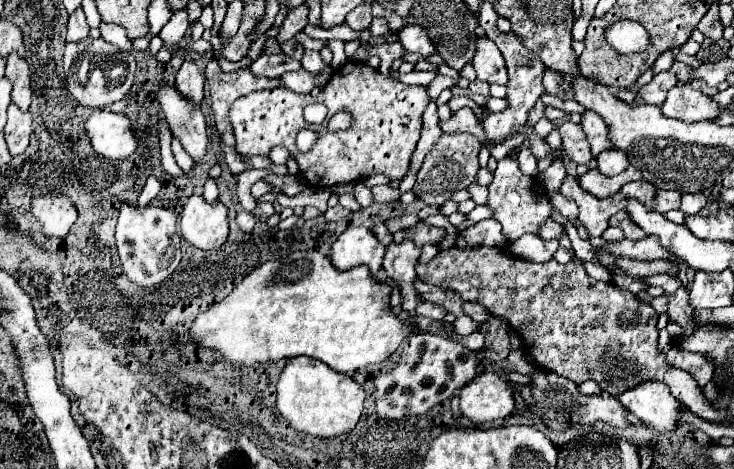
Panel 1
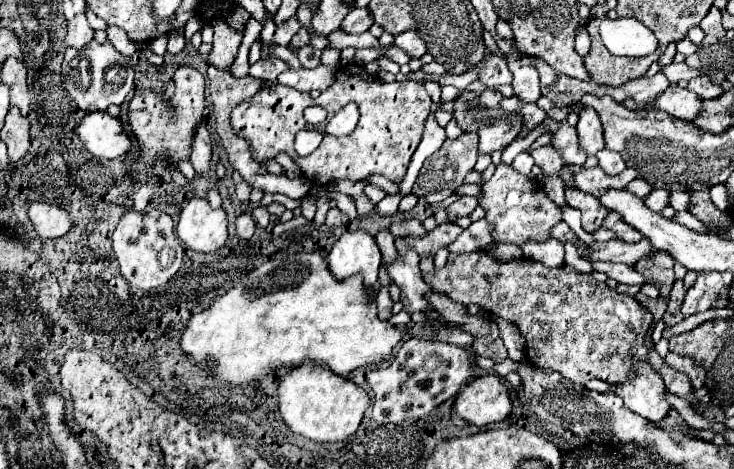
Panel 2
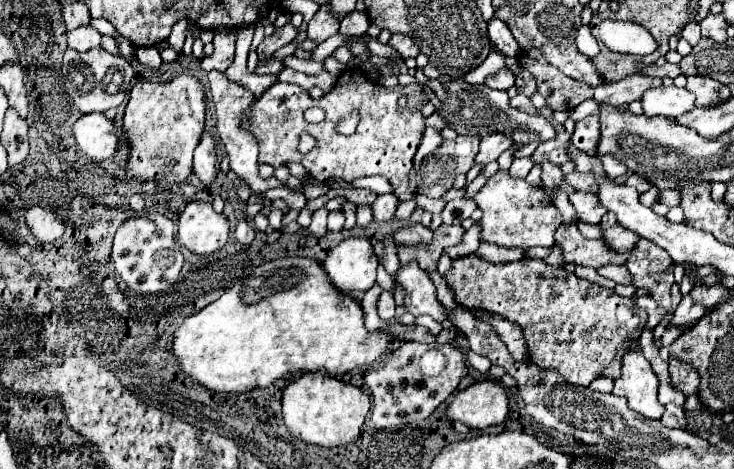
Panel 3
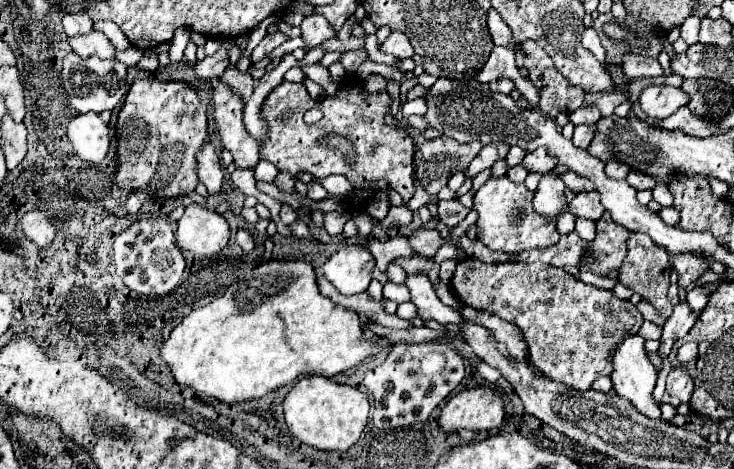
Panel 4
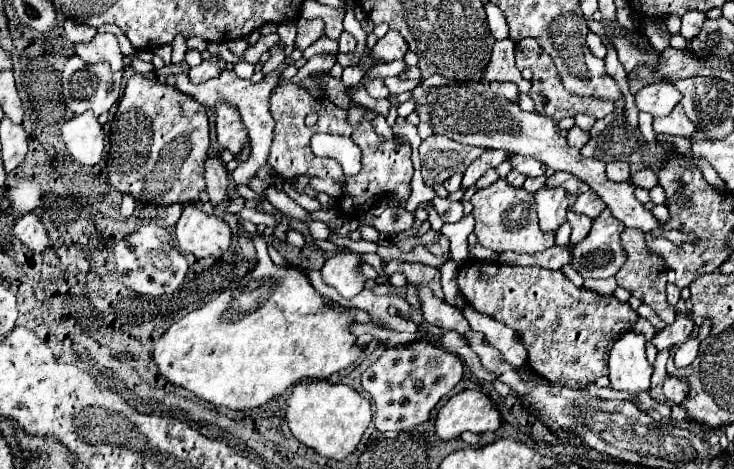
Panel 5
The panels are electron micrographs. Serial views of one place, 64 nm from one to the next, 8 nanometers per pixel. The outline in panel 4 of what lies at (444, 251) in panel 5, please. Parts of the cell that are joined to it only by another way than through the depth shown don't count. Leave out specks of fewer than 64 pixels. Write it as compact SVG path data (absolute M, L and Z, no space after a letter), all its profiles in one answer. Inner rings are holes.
M420 228L420 230L416 230L410 236L410 244L422 256L434 256L444 246L444 240L440 238L438 230L424 230L424 228Z

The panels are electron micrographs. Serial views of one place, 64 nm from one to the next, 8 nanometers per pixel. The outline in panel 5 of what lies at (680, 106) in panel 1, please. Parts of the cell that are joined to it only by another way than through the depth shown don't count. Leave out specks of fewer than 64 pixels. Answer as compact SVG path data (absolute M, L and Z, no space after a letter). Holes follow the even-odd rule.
M650 84L636 92L634 102L640 112L648 112L652 116L670 114L672 108L680 102L680 92L672 84Z

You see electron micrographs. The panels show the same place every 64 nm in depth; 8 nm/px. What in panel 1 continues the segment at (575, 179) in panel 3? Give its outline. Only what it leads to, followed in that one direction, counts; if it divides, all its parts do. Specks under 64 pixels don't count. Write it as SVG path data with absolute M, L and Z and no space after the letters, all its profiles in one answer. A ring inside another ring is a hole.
M628 166L622 174L616 174L612 178L604 176L600 170L588 170L586 174L578 176L580 188L584 188L586 192L590 192L596 198L608 198L608 196L616 194L624 184L634 182L634 180L642 180L642 174L634 166Z

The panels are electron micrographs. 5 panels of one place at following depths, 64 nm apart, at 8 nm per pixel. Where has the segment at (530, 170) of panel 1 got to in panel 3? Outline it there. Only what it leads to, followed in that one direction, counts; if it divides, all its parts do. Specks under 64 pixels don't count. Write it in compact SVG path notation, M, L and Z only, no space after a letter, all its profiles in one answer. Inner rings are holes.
M530 158L514 160L512 166L510 166L510 176L512 176L512 178L526 178L526 174L530 172L532 166L534 166L534 162L532 162Z

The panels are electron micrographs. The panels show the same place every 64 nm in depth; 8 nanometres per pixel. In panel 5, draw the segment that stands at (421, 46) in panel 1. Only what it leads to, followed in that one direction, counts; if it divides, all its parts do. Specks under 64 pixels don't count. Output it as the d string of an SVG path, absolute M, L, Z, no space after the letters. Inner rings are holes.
M388 30L388 34L384 38L380 38L376 42L376 46L368 52L368 58L370 60L378 60L378 62L402 60L406 50L408 50L408 44L404 42L404 38L398 32Z

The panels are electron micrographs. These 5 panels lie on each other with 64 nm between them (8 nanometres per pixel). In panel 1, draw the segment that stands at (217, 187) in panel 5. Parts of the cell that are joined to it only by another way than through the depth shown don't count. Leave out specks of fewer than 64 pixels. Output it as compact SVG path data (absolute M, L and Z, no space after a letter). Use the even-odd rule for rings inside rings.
M162 86L158 90L158 100L174 136L182 142L192 160L196 164L202 164L202 158L208 150L208 134L202 112L188 104L174 88L168 86Z

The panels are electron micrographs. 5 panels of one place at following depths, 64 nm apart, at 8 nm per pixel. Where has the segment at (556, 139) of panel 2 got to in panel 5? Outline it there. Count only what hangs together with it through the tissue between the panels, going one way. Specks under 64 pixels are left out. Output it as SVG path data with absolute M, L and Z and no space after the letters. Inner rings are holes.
M508 156L510 164L514 170L526 174L526 176L544 176L546 166L534 158L524 158L524 156Z

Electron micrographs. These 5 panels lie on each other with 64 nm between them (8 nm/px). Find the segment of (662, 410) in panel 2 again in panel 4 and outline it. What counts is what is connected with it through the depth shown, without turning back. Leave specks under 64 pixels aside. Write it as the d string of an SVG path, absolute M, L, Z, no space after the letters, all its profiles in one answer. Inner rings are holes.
M634 334L624 338L612 356L612 384L618 396L628 398L636 410L648 418L660 419L660 406L652 400L656 368L644 352L644 338Z

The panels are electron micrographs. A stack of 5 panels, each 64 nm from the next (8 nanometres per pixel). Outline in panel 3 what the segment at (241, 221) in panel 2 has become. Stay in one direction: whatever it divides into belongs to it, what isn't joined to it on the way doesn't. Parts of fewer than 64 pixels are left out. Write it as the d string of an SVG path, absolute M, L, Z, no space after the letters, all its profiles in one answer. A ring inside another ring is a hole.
M240 222L238 226L236 226L236 232L234 232L234 236L236 236L236 240L242 244L242 246L250 246L252 244L252 240L254 240L254 226L250 224L250 222Z

